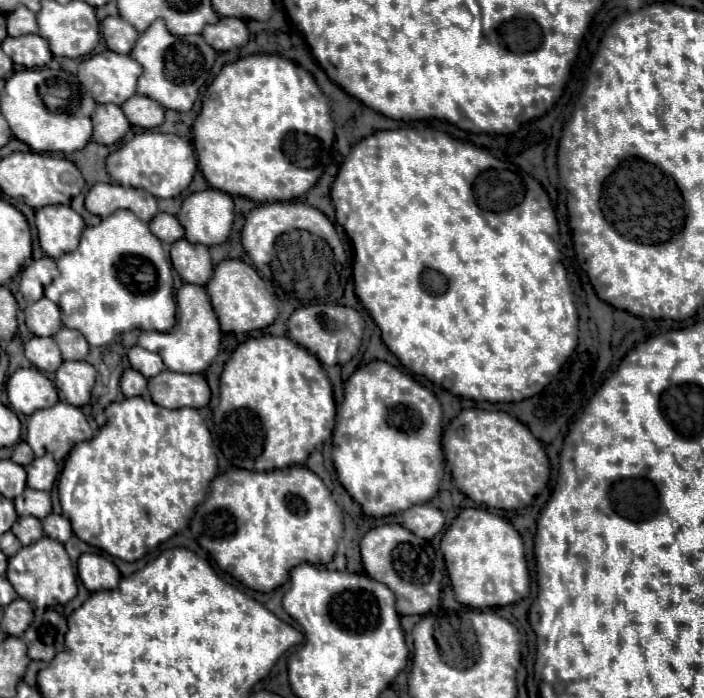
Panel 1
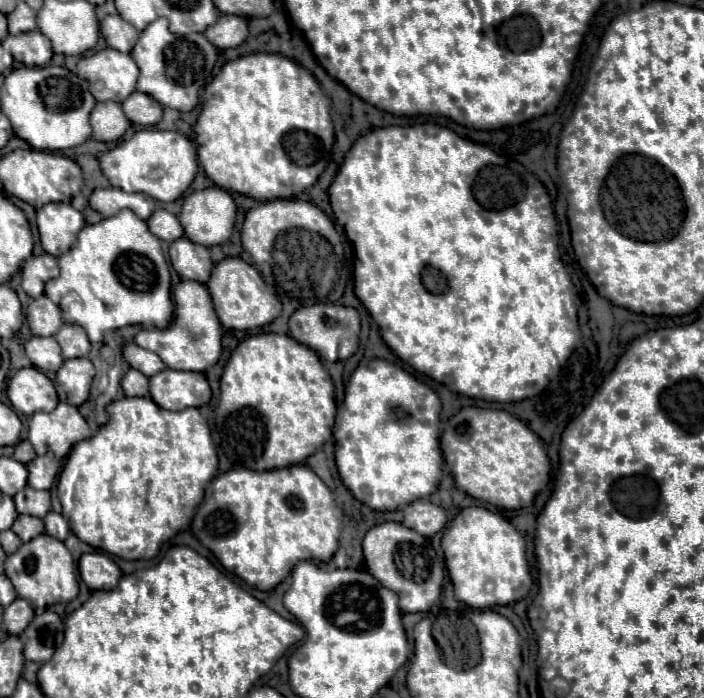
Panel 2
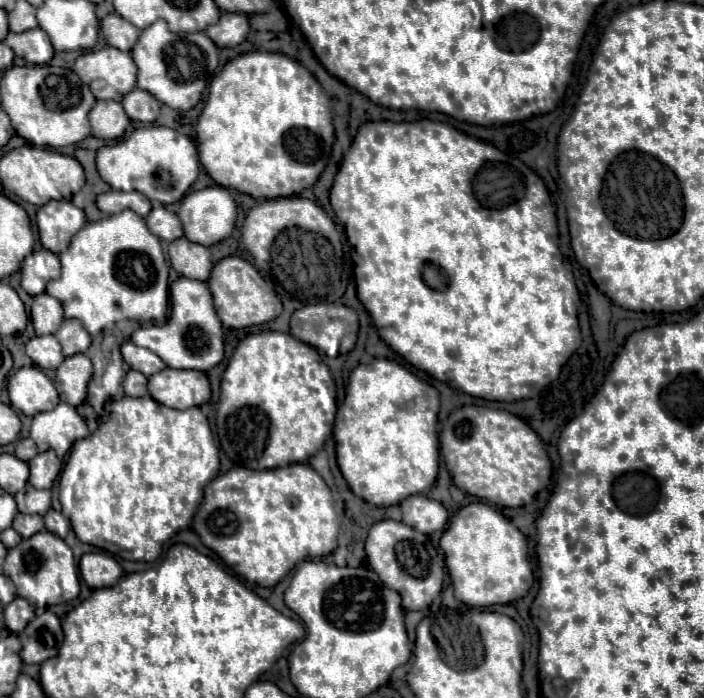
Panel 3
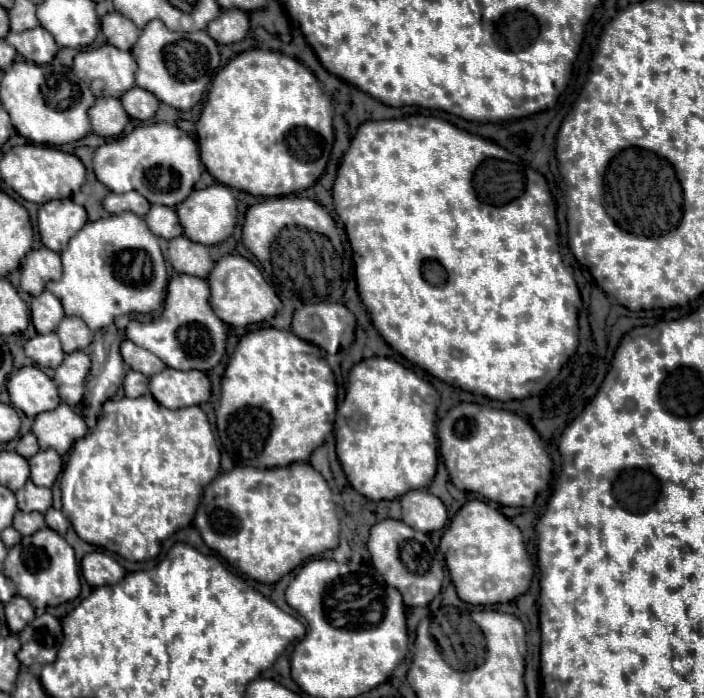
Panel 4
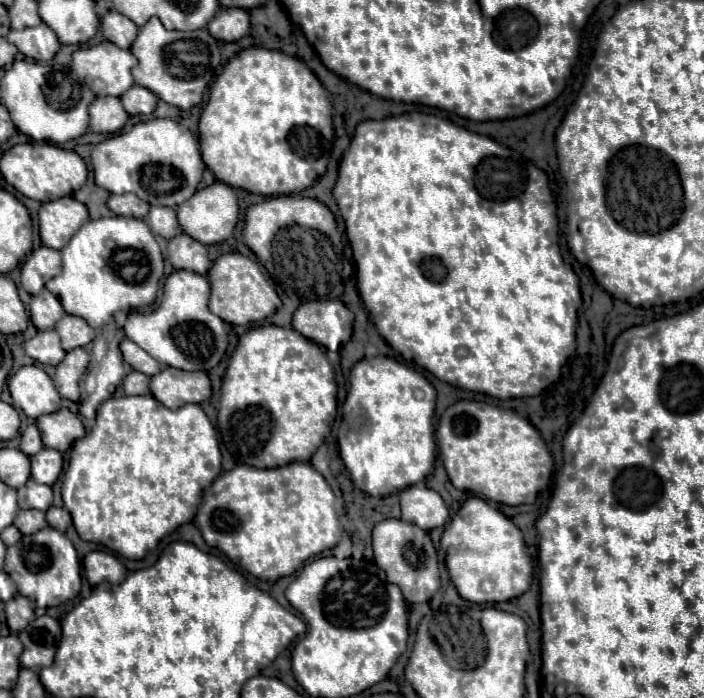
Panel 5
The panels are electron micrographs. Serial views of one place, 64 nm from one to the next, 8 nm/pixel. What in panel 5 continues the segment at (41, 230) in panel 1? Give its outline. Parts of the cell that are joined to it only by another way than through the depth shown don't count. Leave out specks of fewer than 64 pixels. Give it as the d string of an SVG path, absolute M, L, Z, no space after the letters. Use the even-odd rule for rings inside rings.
M66 196L60 200L44 202L38 212L42 244L54 250L62 250L66 242L88 220L88 210L82 202Z

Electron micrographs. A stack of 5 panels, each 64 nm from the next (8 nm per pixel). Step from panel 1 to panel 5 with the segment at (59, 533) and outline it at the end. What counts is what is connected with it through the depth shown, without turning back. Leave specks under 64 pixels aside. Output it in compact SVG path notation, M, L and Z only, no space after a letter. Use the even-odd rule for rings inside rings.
M50 506L50 508L46 510L46 520L48 520L48 524L50 524L52 528L56 528L56 530L60 530L60 532L66 532L68 524L72 522L68 510L66 510L66 508L56 508L56 506Z

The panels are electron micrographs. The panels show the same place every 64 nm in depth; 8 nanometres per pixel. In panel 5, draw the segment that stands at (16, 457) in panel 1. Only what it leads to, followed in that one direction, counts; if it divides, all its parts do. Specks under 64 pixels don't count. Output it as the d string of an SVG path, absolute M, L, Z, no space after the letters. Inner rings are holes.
M30 424L26 428L26 432L22 434L22 440L20 440L18 450L24 452L26 456L34 456L36 452L40 452L40 448L44 448L42 446L42 440L40 440L40 432L38 432L36 424Z

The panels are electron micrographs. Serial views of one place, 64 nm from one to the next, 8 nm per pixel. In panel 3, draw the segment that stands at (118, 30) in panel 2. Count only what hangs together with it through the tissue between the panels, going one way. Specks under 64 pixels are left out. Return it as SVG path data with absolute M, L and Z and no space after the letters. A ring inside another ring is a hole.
M108 14L106 18L102 18L102 34L106 42L122 52L130 52L134 48L138 40L138 32L140 30L134 24L130 24L118 14Z

